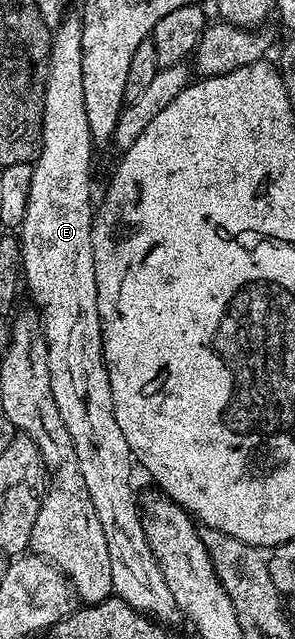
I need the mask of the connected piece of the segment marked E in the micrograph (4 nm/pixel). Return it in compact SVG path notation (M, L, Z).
M69 17L51 33L49 63L45 75L45 102L41 120L41 147L32 162L31 195L27 195L27 211L19 226L21 243L21 272L23 285L38 305L41 332L45 334L47 367L51 377L51 395L55 395L55 407L63 418L63 427L71 435L75 455L79 459L79 471L83 471L83 483L87 483L87 495L95 503L95 515L103 526L107 538L107 555L111 559L111 583L113 593L125 602L158 622L173 621L179 617L175 595L159 571L159 563L145 538L145 523L139 501L133 498L133 485L129 482L135 461L129 451L119 423L115 423L113 396L109 382L109 368L105 365L105 348L101 342L99 319L99 295L95 287L95 259L93 258L94 202L89 202L89 164L93 161L93 136L87 123L87 107L83 103L83 31L81 18Z

